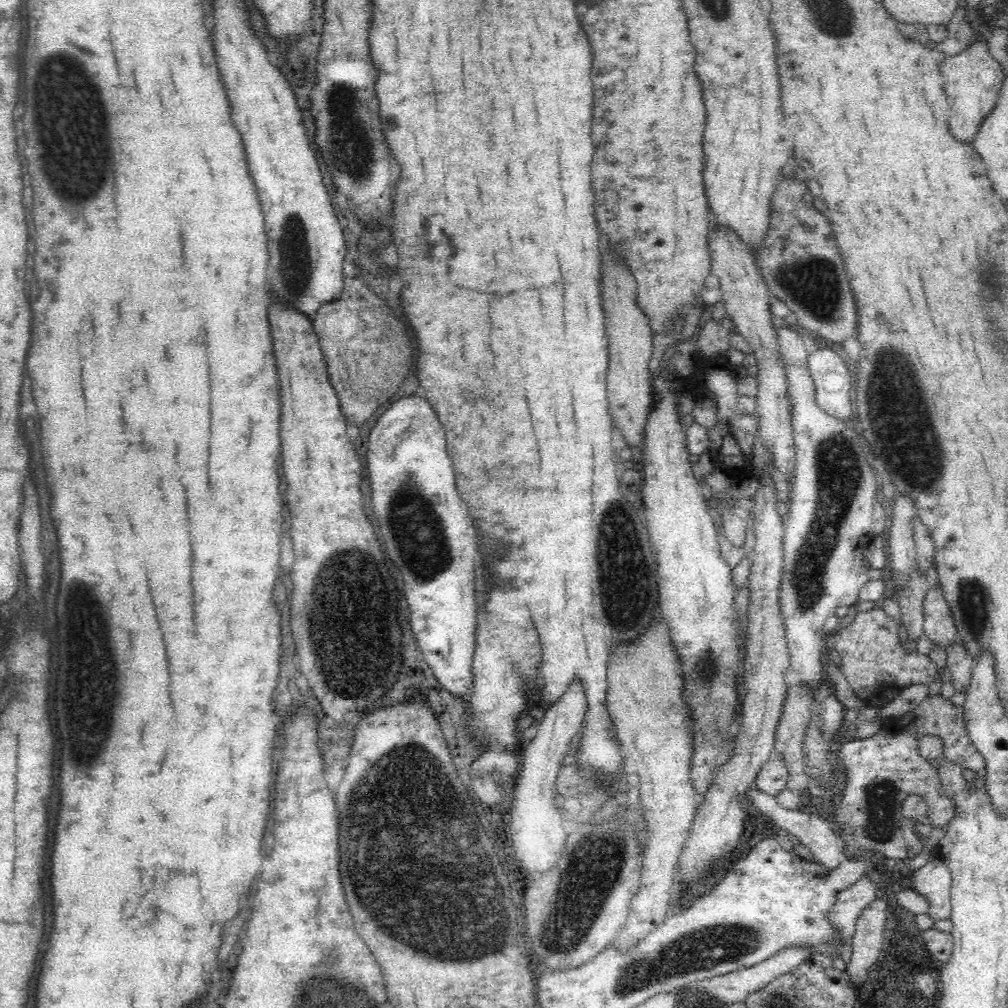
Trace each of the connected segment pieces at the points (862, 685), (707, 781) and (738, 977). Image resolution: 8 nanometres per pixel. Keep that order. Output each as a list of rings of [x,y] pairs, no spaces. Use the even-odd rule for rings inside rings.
[[[872,608],[868,611],[858,611],[851,624],[845,628],[836,630],[829,636],[828,647],[835,648],[841,658],[841,671],[847,678],[854,694],[868,705],[883,707],[896,698],[906,687],[910,685],[928,686],[937,676],[936,667],[928,657],[918,652],[906,654],[898,641],[898,627],[892,617],[886,615],[884,609]]]
[[[669,370],[666,376],[660,376],[660,378],[654,378],[653,383],[653,409],[652,414],[650,414],[650,420],[645,426],[645,443],[643,446],[643,463],[644,463],[644,479],[643,486],[641,489],[642,497],[642,517],[647,524],[647,531],[649,532],[649,541],[651,542],[652,548],[654,550],[655,561],[658,570],[658,586],[660,586],[660,614],[662,614],[662,619],[668,626],[668,631],[670,631],[670,641],[672,641],[672,647],[680,659],[680,667],[682,667],[682,677],[684,677],[684,688],[682,688],[682,696],[686,698],[688,706],[692,708],[690,712],[690,722],[694,724],[690,730],[690,743],[692,743],[692,756],[690,758],[690,783],[696,791],[698,797],[698,806],[695,808],[697,812],[699,808],[699,802],[704,798],[705,794],[710,790],[711,784],[713,783],[714,777],[717,777],[717,772],[721,769],[721,766],[733,755],[733,752],[737,748],[737,734],[739,733],[740,708],[738,709],[738,694],[736,693],[736,672],[738,672],[738,666],[740,666],[740,656],[738,655],[738,650],[740,646],[736,643],[737,637],[737,617],[732,607],[734,603],[734,598],[738,594],[736,587],[733,586],[731,580],[731,567],[723,559],[720,553],[720,545],[718,544],[718,539],[716,537],[716,527],[714,526],[714,521],[710,517],[710,512],[708,512],[708,506],[706,506],[706,501],[704,495],[700,492],[700,484],[696,478],[694,478],[694,472],[690,466],[690,460],[688,459],[688,451],[686,451],[686,437],[684,437],[685,430],[682,429],[682,424],[680,424],[681,416],[678,414],[678,397],[674,396],[674,390],[670,390],[668,380],[676,379],[673,377],[674,372]],[[736,724],[738,731],[735,734],[730,734],[732,726]]]
[[[788,947],[780,952],[776,952],[774,956],[766,958],[763,962],[758,962],[751,968],[744,968],[736,972],[728,972],[720,976],[713,976],[706,980],[695,981],[690,984],[691,988],[695,988],[695,992],[701,990],[704,994],[723,1002],[724,1004],[732,1004],[732,1002],[742,1002],[750,992],[758,990],[760,986],[766,986],[768,982],[782,976],[782,974],[790,973],[794,968],[798,967],[805,959],[810,959],[812,954],[806,947]]]

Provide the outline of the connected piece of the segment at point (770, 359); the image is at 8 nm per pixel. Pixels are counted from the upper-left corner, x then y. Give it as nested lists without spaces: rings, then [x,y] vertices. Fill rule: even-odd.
[[[711,228],[708,246],[711,252],[711,265],[709,274],[720,278],[722,299],[727,314],[733,320],[738,333],[750,344],[756,357],[758,366],[758,392],[754,396],[755,413],[757,418],[757,432],[762,445],[772,459],[772,468],[783,479],[792,479],[796,466],[796,449],[792,430],[792,413],[788,393],[788,377],[786,365],[780,361],[777,332],[773,324],[774,315],[770,311],[770,291],[765,279],[759,273],[757,262],[746,243],[740,241],[734,229]]]

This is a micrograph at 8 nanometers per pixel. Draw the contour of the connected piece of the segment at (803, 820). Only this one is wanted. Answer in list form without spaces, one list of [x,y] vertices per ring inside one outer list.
[[[752,785],[745,792],[746,802],[751,802],[766,816],[771,819],[776,828],[784,828],[785,831],[790,833],[798,839],[800,844],[807,846],[812,852],[814,859],[820,863],[820,865],[828,868],[829,870],[836,869],[842,862],[842,843],[841,838],[834,831],[834,827],[830,825],[830,822],[826,818],[823,818],[818,812],[810,811],[809,809],[787,809],[782,807],[776,801],[776,797],[770,794],[766,794],[757,789],[757,786]]]

